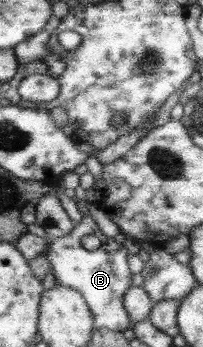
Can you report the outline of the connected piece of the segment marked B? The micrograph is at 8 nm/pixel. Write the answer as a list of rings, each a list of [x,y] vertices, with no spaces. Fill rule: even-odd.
[[[82,216],[71,234],[52,238],[47,257],[56,283],[76,288],[83,296],[88,311],[94,317],[94,327],[121,331],[129,328],[132,323],[123,305],[124,292],[134,286],[132,267],[128,267],[128,255],[132,255],[132,251],[124,247],[124,242],[116,243],[112,235],[104,235],[104,231],[100,231],[100,223],[96,223],[96,219]],[[88,235],[94,235],[100,240],[97,249],[88,251],[88,247],[84,247],[84,239],[88,239]]]

